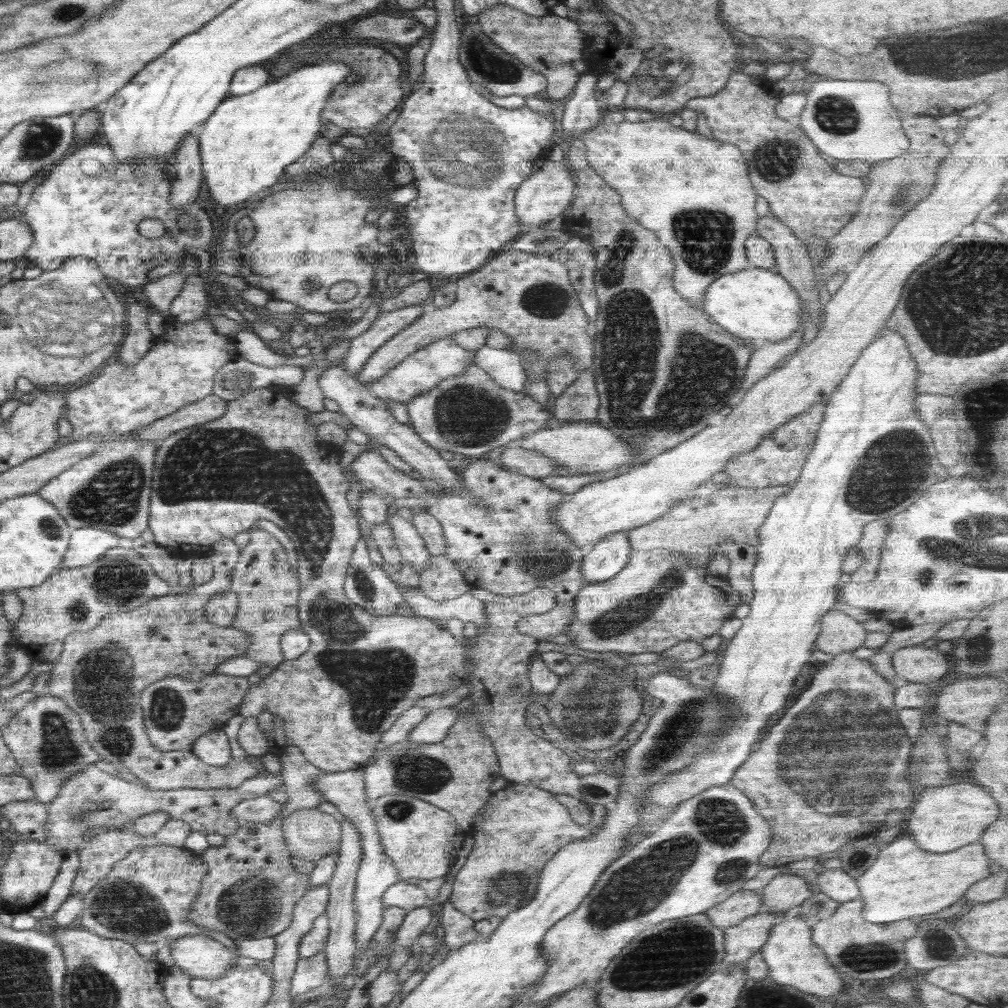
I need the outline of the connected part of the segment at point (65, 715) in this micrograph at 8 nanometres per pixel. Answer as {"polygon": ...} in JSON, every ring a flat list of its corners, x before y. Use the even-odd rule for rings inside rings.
{"polygon":[[58,696,37,697,26,704,20,712,15,714,7,727,1,729,1,737,14,756,20,775,31,782,32,790,35,792,33,800,43,802,46,806,55,800,66,779,70,779,76,772,86,770,88,766,102,760,99,752,96,752,95,748,92,748,91,744,87,742,87,734,80,716]]}

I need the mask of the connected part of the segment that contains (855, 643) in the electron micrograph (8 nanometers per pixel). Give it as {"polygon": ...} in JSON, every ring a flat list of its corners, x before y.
{"polygon":[[830,610,821,618,821,631,815,648,833,655,860,648,866,640,863,623,843,612]]}

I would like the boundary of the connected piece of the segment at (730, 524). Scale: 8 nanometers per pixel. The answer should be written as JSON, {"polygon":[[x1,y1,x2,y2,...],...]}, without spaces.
{"polygon":[[792,485,772,486,764,490,722,490,708,498,694,498,688,502,680,502,676,508,667,510,659,516,627,532,630,548,636,550,664,549,682,552,693,567,710,562,708,548,714,548,718,540,740,540,755,545,759,542,758,529,762,526,768,513,778,497,788,494]]}

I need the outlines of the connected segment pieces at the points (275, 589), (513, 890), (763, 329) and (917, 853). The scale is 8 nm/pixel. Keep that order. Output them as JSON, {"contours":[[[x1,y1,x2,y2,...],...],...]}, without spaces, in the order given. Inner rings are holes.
{"contours":[[[250,530,250,540,241,548,231,576,229,590,238,599,237,611,231,626,247,632,249,645,245,656,265,664,255,673,267,677,282,661,280,639,286,629,301,628,297,600,300,590,298,573,287,560,284,547,265,530]],[[509,782,503,789,496,791,475,814,473,849,466,858,466,863,456,874,450,895,450,904,461,914,470,916,474,922,487,917,504,918,517,908,526,906,535,895,541,870,560,849,576,840,589,838,591,832,587,826,578,826,572,821,568,809,553,795,532,784]],[[749,267,720,276,703,292,701,302,706,312,725,331,752,342,782,342,790,338,804,314,799,294,776,271]],[[904,836,884,846,886,848,876,856,872,866,856,879,864,906,862,918,872,924,940,912,952,906,952,902,956,902,972,884,990,874,982,844,970,844,948,854,930,854,920,850,910,836]]]}

